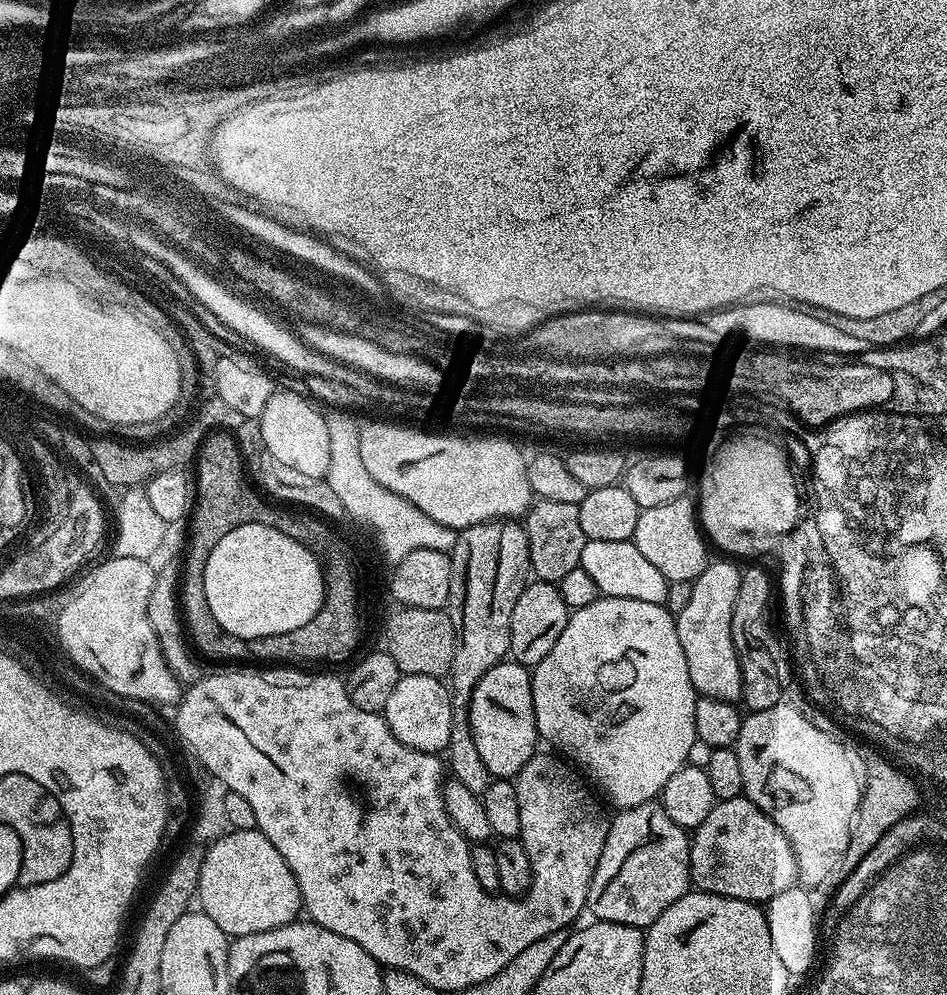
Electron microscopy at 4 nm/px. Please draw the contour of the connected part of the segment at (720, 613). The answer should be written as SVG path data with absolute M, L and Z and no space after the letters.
M713 559L708 567L696 581L692 588L693 593L690 596L690 603L686 605L686 610L682 610L675 617L678 638L682 642L682 650L686 654L686 662L690 670L692 684L700 696L713 696L719 700L739 701L744 687L743 674L741 672L741 657L736 650L735 642L731 634L731 616L732 607L737 600L736 595L740 589L741 569L735 568L730 559Z

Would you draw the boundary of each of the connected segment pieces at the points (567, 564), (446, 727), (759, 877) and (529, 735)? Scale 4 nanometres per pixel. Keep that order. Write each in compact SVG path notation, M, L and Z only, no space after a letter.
M537 499L528 510L522 527L528 533L530 572L537 581L559 585L566 574L580 567L586 541L582 534L582 524L578 522L579 509L579 504Z
M401 675L394 686L394 694L386 698L382 715L390 730L406 746L437 754L447 749L452 729L452 697L441 677Z
M741 794L716 802L690 836L691 883L699 891L739 900L767 902L797 883L796 855L775 822L753 800Z
M501 662L485 673L474 686L468 699L468 725L472 728L474 746L486 762L486 770L492 778L515 778L537 755L536 715L532 701L532 677L525 665Z

